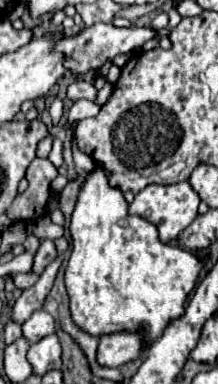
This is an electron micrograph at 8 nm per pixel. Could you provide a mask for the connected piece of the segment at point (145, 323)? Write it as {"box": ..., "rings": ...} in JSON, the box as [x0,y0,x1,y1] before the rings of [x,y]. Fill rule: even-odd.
{"box":[64,162,202,344],"rings":[[[96,162],[72,212],[72,252],[64,274],[70,312],[88,334],[100,336],[140,328],[152,344],[170,320],[184,314],[184,302],[196,284],[202,260],[182,248],[162,244],[156,226],[140,216],[130,216],[122,190],[110,186],[108,176],[104,164]]]}

